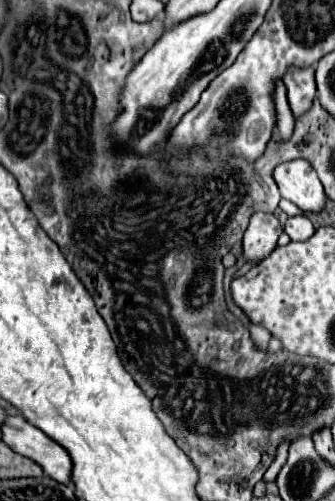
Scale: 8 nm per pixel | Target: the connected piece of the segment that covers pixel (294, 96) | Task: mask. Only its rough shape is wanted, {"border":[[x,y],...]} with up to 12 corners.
{"border":[[291,66],[283,76],[293,114],[315,98],[313,68]]}

